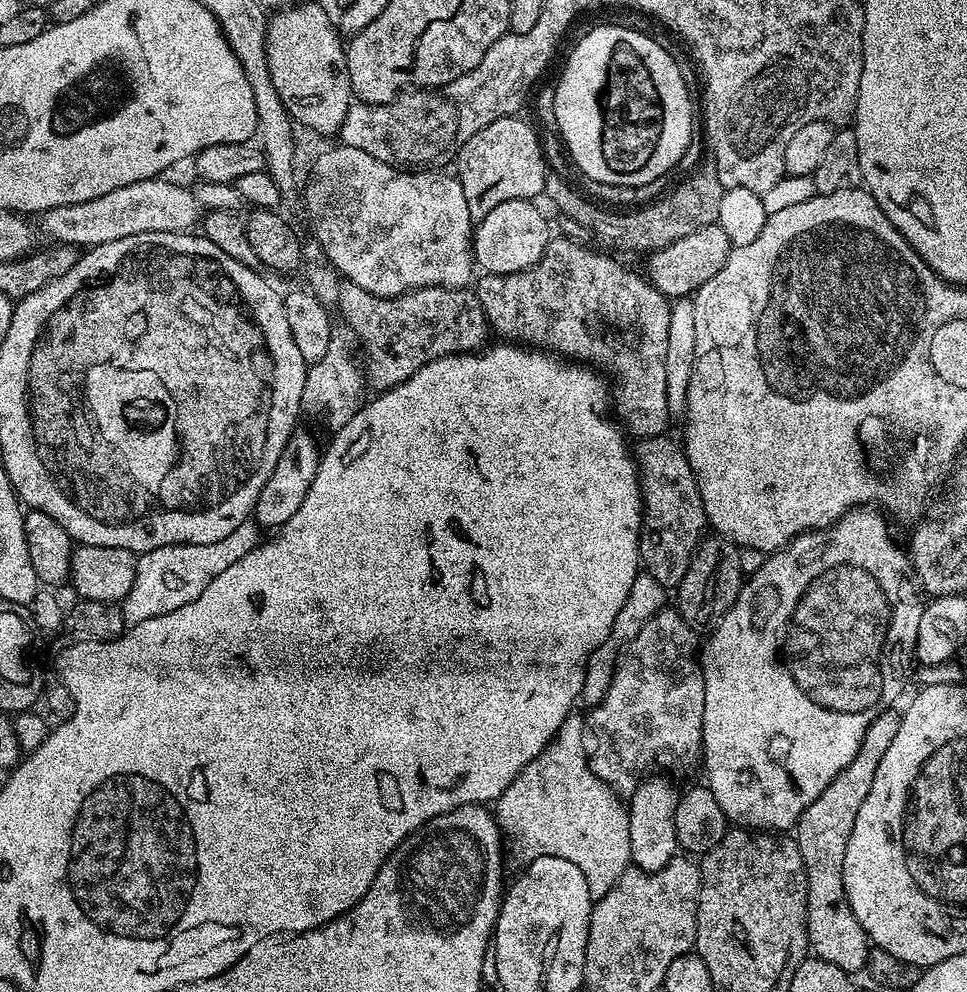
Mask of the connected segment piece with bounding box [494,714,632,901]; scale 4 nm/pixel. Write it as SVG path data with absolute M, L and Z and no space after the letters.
M573 714L564 719L558 734L540 751L538 758L531 760L494 801L494 815L510 849L511 867L513 864L516 870L523 870L530 861L543 856L566 858L566 862L574 862L574 866L582 870L593 901L606 895L632 864L628 810L625 801L613 792L612 787L603 784L592 773L592 767L588 764L586 720L583 715Z

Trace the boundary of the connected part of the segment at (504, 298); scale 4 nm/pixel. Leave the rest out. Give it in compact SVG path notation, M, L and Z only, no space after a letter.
M557 236L557 240L556 237L549 239L542 258L534 266L505 276L484 274L475 281L474 291L489 329L505 341L551 352L599 370L610 381L614 412L616 408L619 423L629 433L632 431L636 438L665 435L670 423L666 406L666 334L670 334L672 309L669 297L662 295L647 275L640 273L639 276L634 269L615 260L620 259L615 255L595 252L579 244L581 241L576 238Z

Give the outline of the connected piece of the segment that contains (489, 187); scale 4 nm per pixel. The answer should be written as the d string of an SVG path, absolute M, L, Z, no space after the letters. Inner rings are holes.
M519 115L498 118L490 126L482 126L466 146L456 155L454 172L466 194L466 206L470 206L470 218L479 222L502 202L511 200L535 201L544 190L549 165L544 165L544 152L536 132L520 120Z

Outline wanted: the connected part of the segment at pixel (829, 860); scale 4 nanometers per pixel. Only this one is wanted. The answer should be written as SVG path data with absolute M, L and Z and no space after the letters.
M896 710L877 712L873 716L866 738L862 738L862 746L850 766L843 768L834 782L830 782L830 786L826 786L826 790L822 790L822 794L806 806L794 829L798 850L802 850L802 866L806 866L808 946L811 955L849 974L863 973L867 969L870 941L858 918L854 918L854 910L850 910L842 882L842 862L846 862L846 842L850 842L850 830L854 830L854 818L858 818L858 810L862 802L866 802L866 794L870 794L882 754L886 754L890 742L894 742L894 734L898 734L900 718L901 713Z

